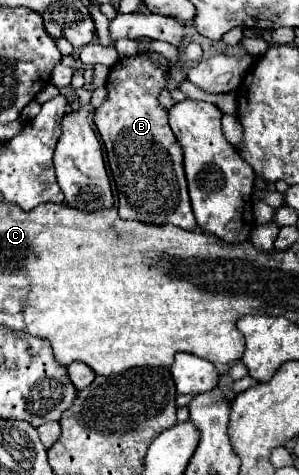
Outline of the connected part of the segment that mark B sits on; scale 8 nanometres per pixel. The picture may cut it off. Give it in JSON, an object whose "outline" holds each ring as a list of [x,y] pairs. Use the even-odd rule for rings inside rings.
{"outline":[[[138,54],[134,58],[120,60],[108,76],[106,90],[108,90],[108,100],[94,110],[94,124],[104,140],[106,154],[108,154],[108,164],[118,188],[118,214],[124,220],[138,220],[144,224],[174,224],[184,230],[194,230],[196,228],[196,218],[190,208],[190,198],[186,190],[186,178],[184,178],[184,168],[182,168],[182,148],[176,142],[170,124],[168,124],[168,114],[164,108],[158,104],[158,94],[164,90],[168,80],[168,74],[164,68],[158,68],[148,54]]]}

